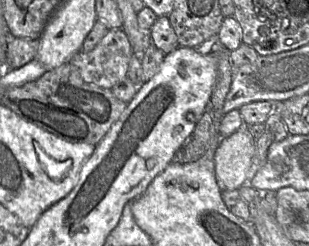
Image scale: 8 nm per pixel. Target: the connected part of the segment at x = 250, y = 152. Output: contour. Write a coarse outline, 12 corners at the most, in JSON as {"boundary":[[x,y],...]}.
{"boundary":[[243,124],[214,154],[221,190],[238,190],[259,169]]}

